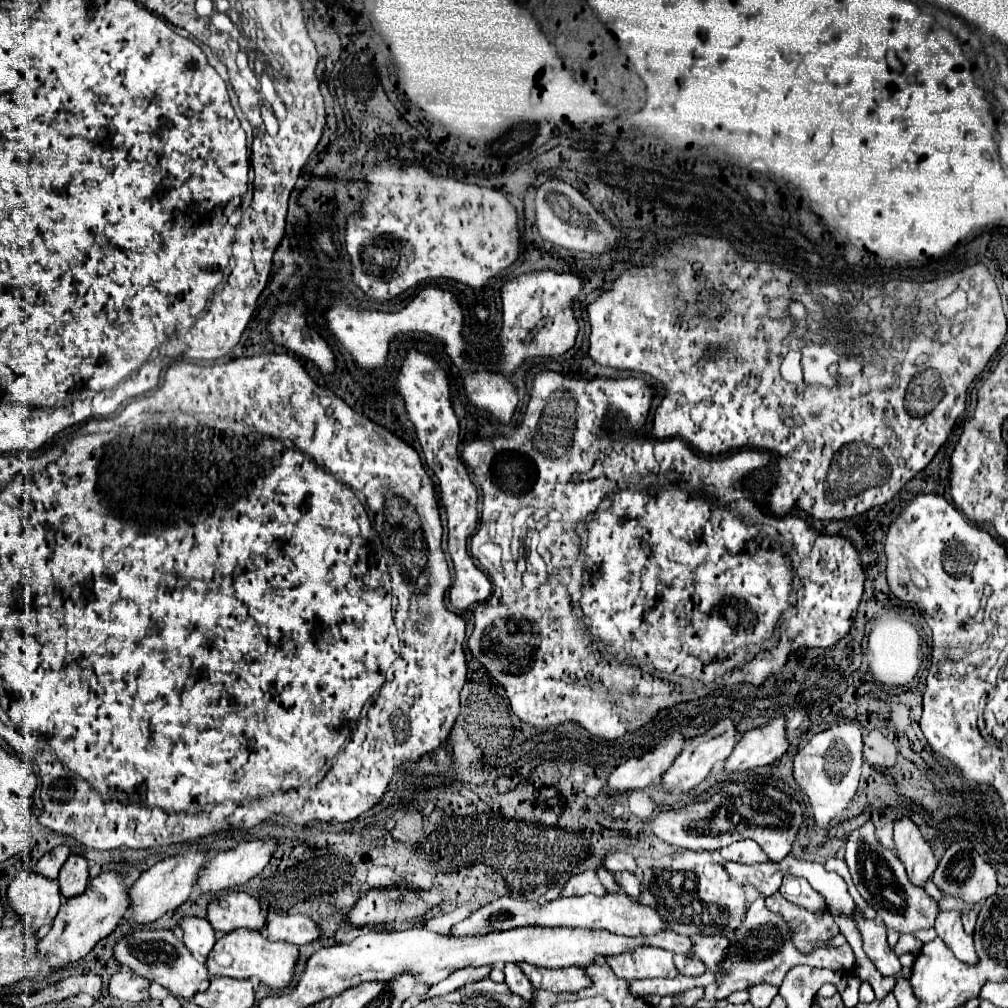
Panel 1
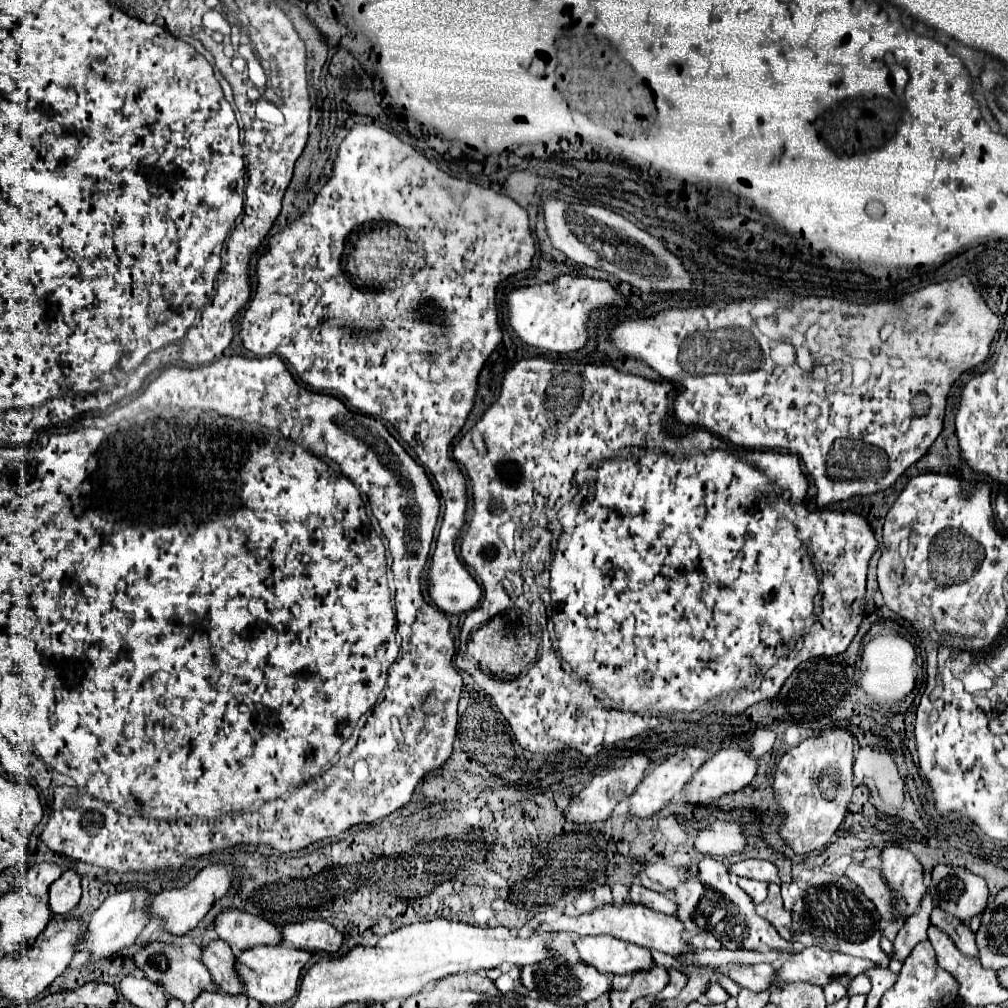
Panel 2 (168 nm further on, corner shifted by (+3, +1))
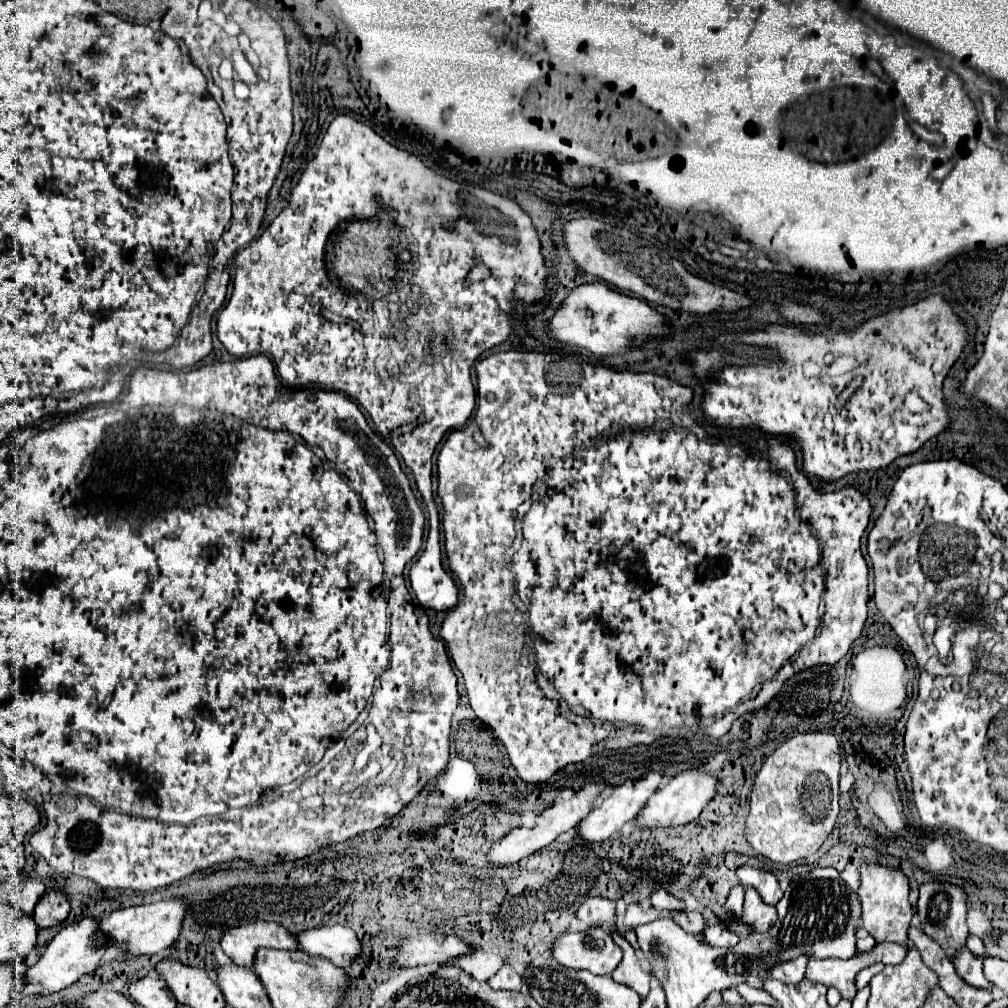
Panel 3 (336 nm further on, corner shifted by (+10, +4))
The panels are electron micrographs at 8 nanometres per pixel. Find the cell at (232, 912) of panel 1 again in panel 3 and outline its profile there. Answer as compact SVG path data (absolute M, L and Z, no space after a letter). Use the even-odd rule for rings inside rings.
M248 922L222 936L222 950L236 966L252 968L258 948L298 950L298 940L276 922Z

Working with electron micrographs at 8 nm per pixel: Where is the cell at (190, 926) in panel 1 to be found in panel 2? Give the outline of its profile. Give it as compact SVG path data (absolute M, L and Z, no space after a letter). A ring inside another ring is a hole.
M215 939L215 941L209 941L207 945L201 945L201 961L209 969L215 985L223 993L233 993L233 995L243 993L241 981L237 979L237 975L233 975L235 955L233 955L229 943Z

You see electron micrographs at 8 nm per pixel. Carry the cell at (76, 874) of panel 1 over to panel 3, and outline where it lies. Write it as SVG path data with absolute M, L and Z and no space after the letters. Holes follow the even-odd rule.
M46 892L34 908L34 922L38 928L52 928L68 918L70 904L62 892Z

